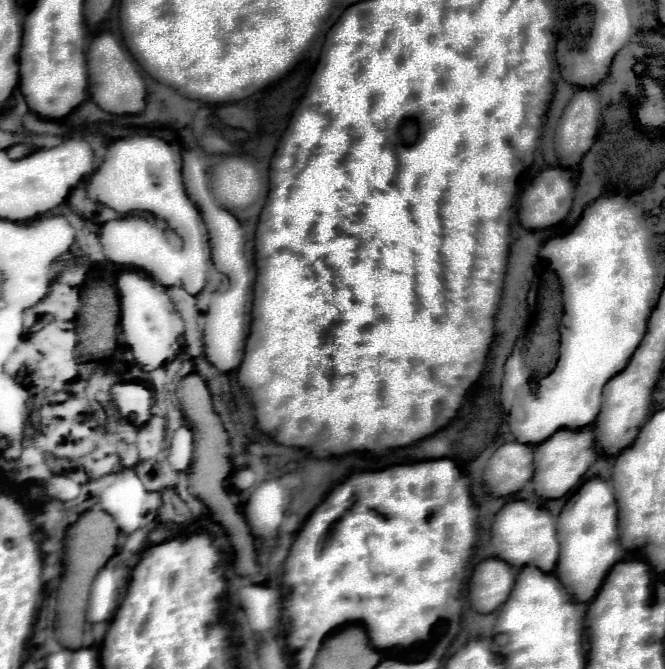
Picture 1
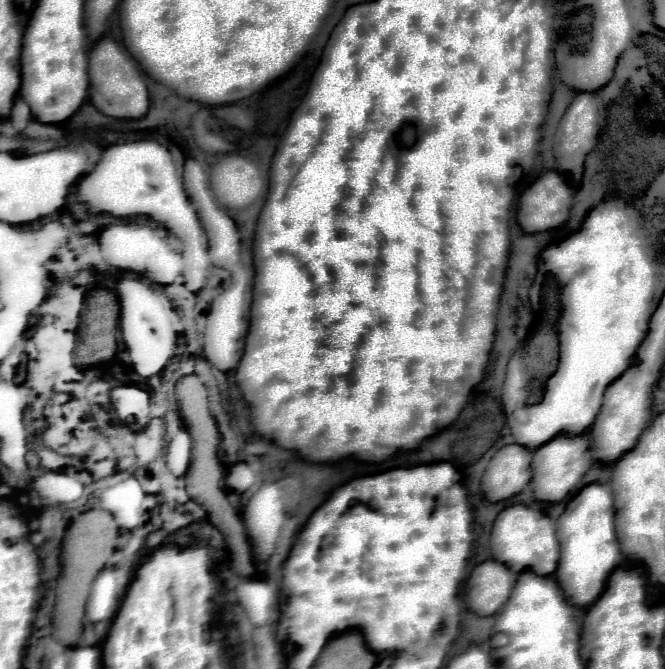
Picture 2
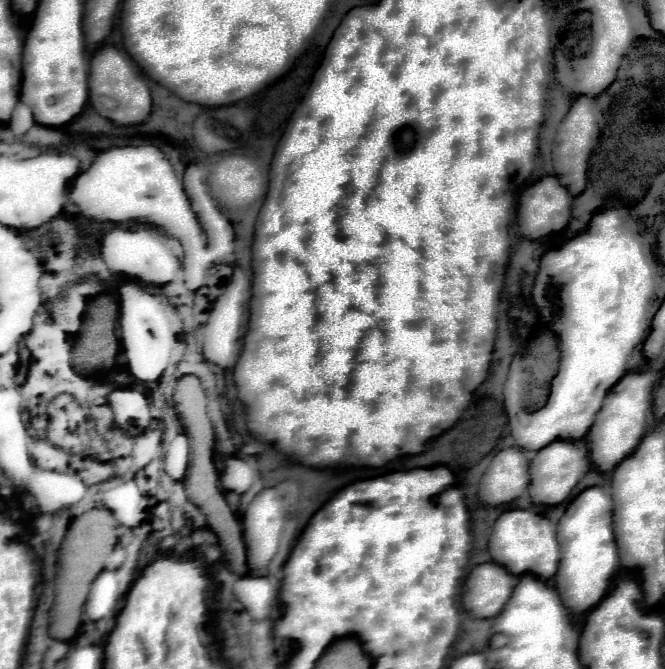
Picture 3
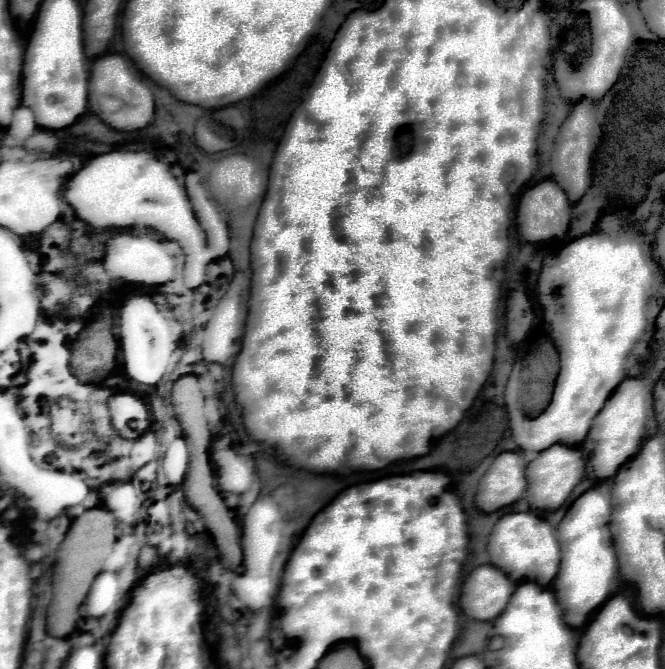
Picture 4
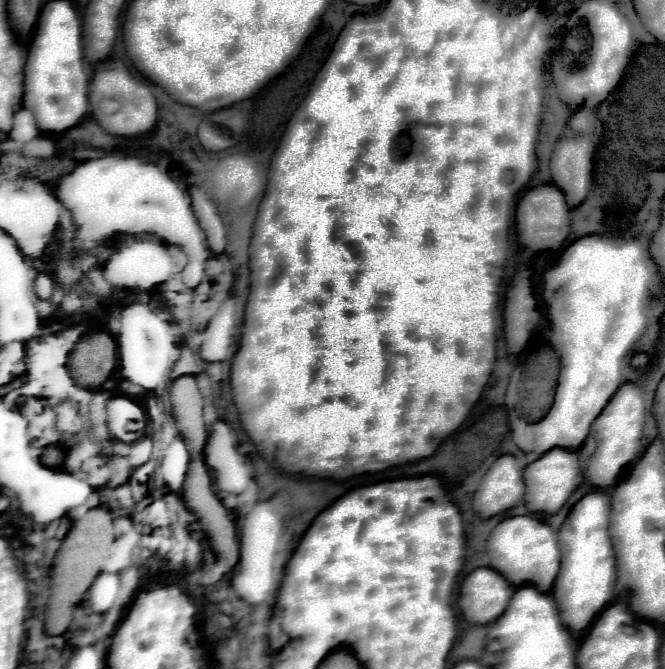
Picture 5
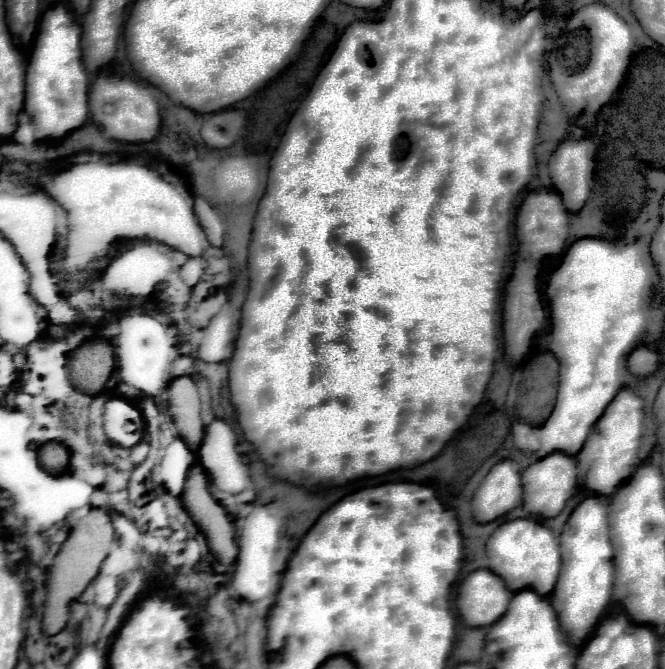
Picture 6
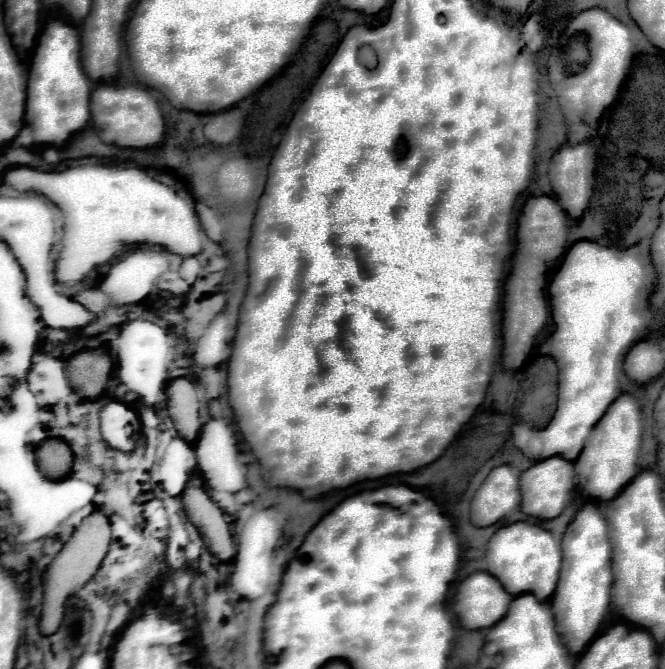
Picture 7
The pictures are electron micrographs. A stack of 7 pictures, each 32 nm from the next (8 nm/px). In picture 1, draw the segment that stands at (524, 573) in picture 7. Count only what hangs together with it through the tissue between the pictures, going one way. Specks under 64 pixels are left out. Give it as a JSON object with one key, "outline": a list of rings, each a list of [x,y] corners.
{"outline":[[[526,500],[510,502],[496,514],[492,522],[492,548],[494,556],[500,556],[500,560],[508,560],[508,564],[512,564],[514,568],[522,568],[524,564],[536,564],[536,568],[552,572],[558,556],[556,520],[540,504]]]}

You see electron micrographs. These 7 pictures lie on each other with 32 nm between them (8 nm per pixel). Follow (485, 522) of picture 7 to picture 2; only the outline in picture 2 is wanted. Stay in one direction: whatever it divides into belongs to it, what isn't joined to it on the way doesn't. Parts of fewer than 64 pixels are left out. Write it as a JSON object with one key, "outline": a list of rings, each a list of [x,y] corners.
{"outline":[[[510,444],[500,448],[482,476],[484,498],[502,502],[518,496],[530,482],[530,460],[532,454],[524,446]]]}

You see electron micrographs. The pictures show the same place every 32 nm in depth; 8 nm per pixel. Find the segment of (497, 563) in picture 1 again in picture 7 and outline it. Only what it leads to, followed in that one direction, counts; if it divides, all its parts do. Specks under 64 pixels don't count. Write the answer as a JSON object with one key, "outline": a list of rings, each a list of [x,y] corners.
{"outline":[[[476,572],[462,580],[454,596],[454,614],[458,616],[462,628],[484,630],[504,618],[510,602],[512,596],[494,576]]]}

